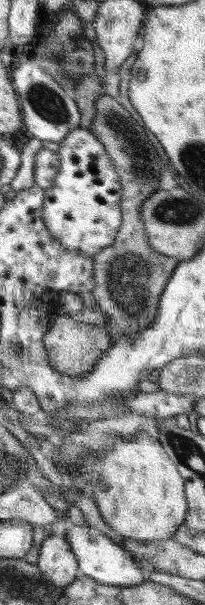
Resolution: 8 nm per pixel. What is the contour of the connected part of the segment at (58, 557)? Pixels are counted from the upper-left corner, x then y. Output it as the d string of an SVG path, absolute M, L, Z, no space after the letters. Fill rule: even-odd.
M46 536L41 544L37 561L42 575L56 585L56 587L68 587L77 577L77 559L64 537Z

